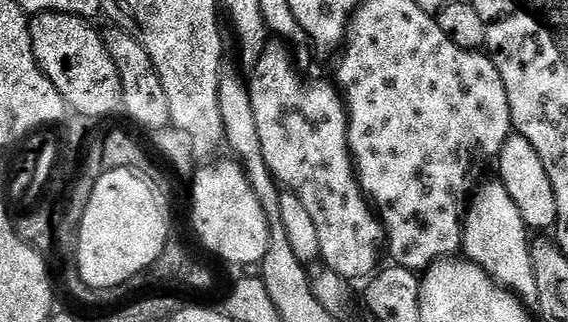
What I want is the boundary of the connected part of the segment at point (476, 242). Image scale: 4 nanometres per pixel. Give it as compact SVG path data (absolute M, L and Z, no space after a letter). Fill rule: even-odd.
M493 180L479 190L472 195L463 219L461 245L464 257L474 262L488 278L509 294L521 300L536 299L533 250L531 245L529 246L531 231L526 226L523 216L519 216L515 200L507 196L507 188L500 180Z

